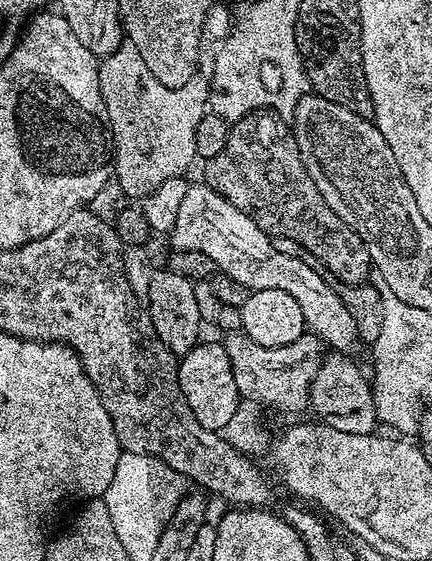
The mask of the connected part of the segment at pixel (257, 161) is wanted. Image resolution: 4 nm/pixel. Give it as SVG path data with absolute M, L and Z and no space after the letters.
M262 110L232 121L227 146L219 150L213 160L208 161L206 168L209 169L206 170L204 179L209 187L227 198L231 206L243 210L257 221L266 236L282 236L283 239L306 248L310 252L308 255L334 281L341 280L342 285L364 284L370 279L369 245L350 224L335 214L323 194L319 194L319 186L315 186L311 174L307 174L297 138L286 117Z

